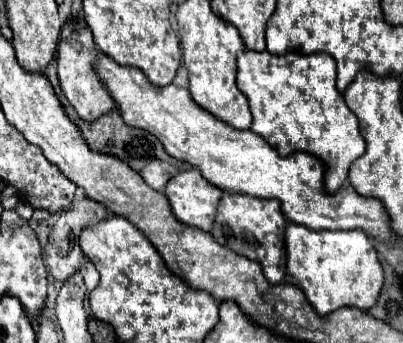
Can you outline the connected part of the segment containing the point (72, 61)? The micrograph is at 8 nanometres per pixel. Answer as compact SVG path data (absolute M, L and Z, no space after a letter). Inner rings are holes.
M70 20L68 26L62 30L62 38L60 38L60 46L58 46L58 60L56 60L58 62L58 80L60 80L60 88L66 96L66 100L72 104L72 108L84 122L94 122L114 108L108 92L104 92L104 88L100 88L100 82L96 82L96 72L92 72L94 58L96 58L96 46L94 46L90 30L78 28Z

